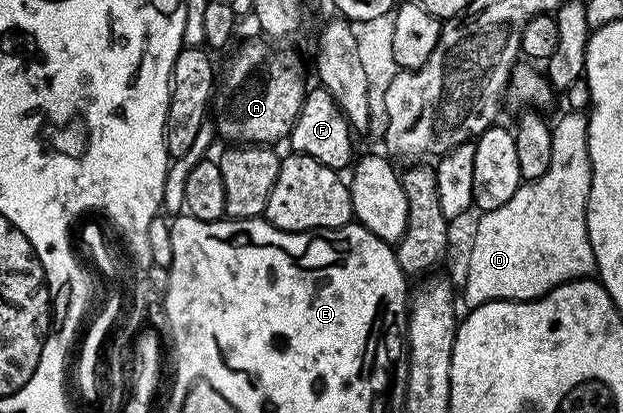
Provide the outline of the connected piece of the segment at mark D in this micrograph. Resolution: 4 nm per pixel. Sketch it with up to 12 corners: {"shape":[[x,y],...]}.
{"shape":[[588,114],[541,179],[478,218],[468,306],[536,301],[596,272]]}

